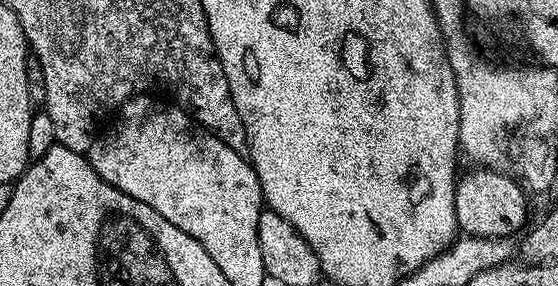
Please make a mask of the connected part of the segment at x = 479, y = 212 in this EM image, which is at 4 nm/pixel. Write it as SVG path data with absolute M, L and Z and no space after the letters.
M488 168L459 174L454 195L457 230L461 234L469 233L472 237L508 237L511 233L519 234L529 224L525 186L515 176L499 168Z

